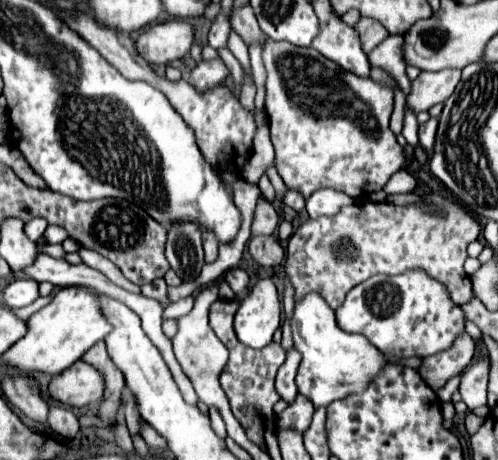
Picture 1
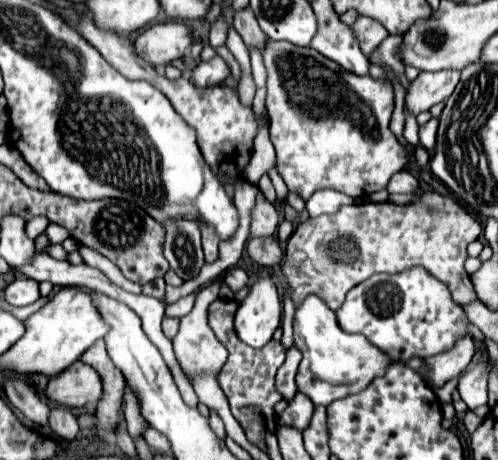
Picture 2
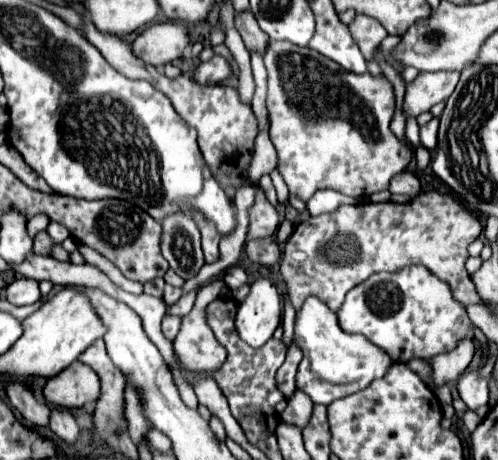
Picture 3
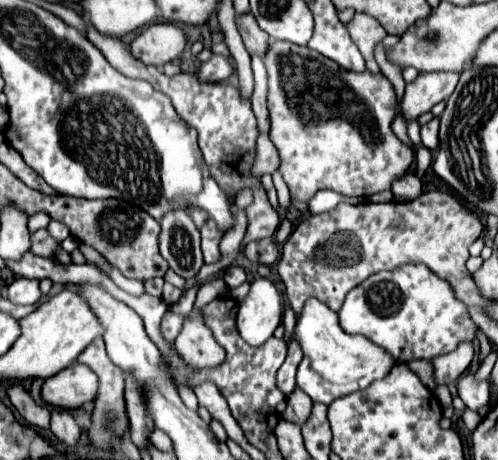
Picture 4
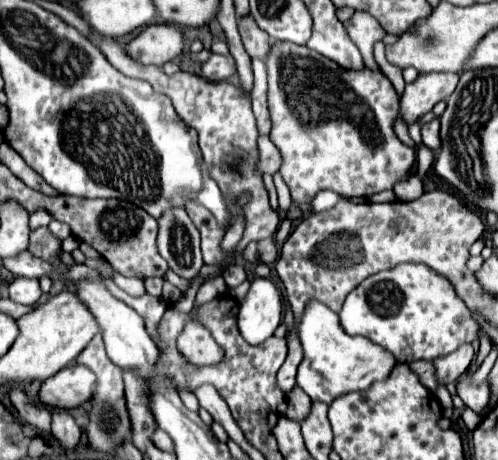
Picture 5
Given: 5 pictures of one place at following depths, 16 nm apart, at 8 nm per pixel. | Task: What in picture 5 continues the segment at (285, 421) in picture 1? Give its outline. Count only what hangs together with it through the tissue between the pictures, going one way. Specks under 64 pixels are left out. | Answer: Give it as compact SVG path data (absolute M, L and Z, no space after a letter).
M294 386L294 388L286 394L286 402L288 402L288 410L286 410L288 418L298 420L298 422L304 420L304 416L310 412L310 404L312 404L310 396L304 394L298 386Z

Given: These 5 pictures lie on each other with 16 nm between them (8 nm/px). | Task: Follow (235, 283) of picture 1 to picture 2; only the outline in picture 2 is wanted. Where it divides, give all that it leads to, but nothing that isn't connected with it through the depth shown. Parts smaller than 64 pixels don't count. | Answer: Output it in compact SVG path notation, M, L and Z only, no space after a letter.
M234 266L234 268L230 268L230 270L224 272L224 282L226 282L232 290L238 290L238 288L242 288L242 286L248 284L248 274L246 274L242 268Z

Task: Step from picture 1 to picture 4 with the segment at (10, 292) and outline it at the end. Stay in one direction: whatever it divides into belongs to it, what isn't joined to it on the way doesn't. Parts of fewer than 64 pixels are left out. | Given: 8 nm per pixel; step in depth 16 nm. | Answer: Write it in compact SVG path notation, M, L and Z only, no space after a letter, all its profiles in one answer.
M16 278L10 286L8 286L8 298L14 304L36 304L42 298L38 280L30 280L30 278Z

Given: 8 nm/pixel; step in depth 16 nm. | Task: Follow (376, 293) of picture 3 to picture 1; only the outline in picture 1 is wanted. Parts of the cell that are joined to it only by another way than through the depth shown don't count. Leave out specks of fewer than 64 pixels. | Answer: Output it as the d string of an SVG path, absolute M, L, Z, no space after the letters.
M412 268L396 276L378 274L346 294L344 304L336 310L338 326L344 332L366 336L380 352L394 358L426 358L448 350L460 332L466 332L466 316L452 302L446 286L422 268Z

